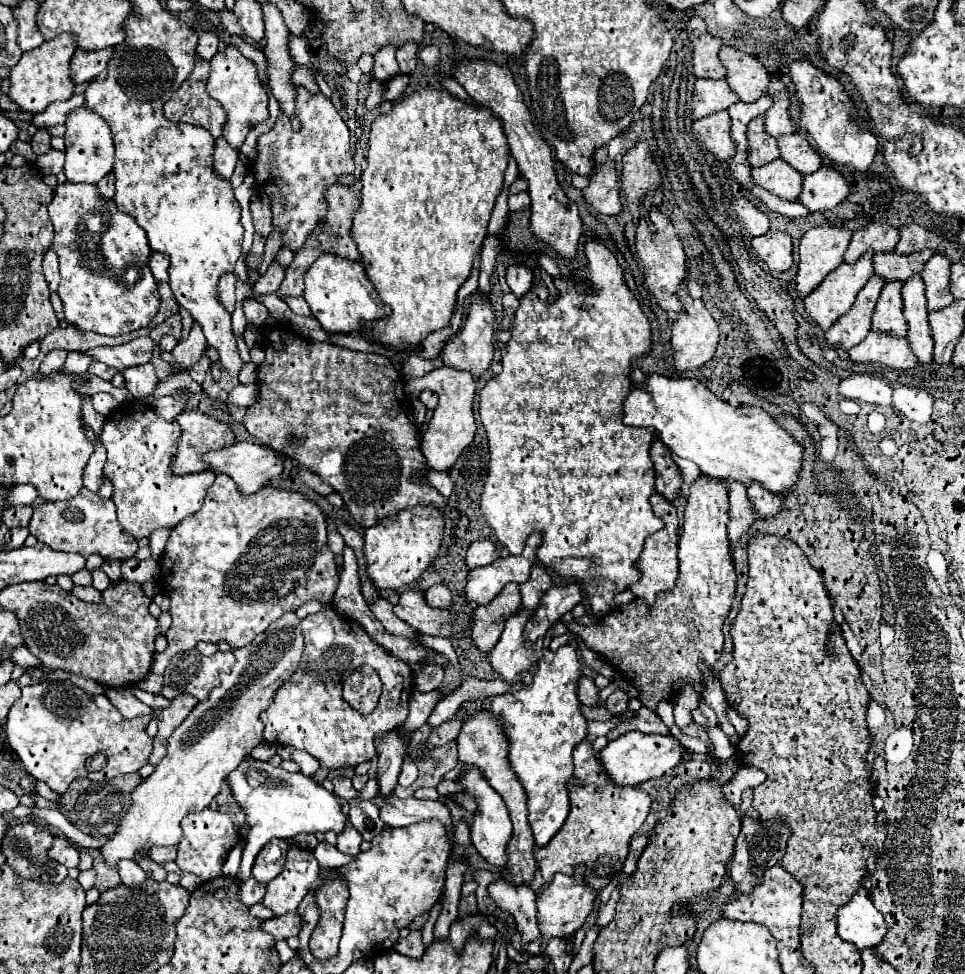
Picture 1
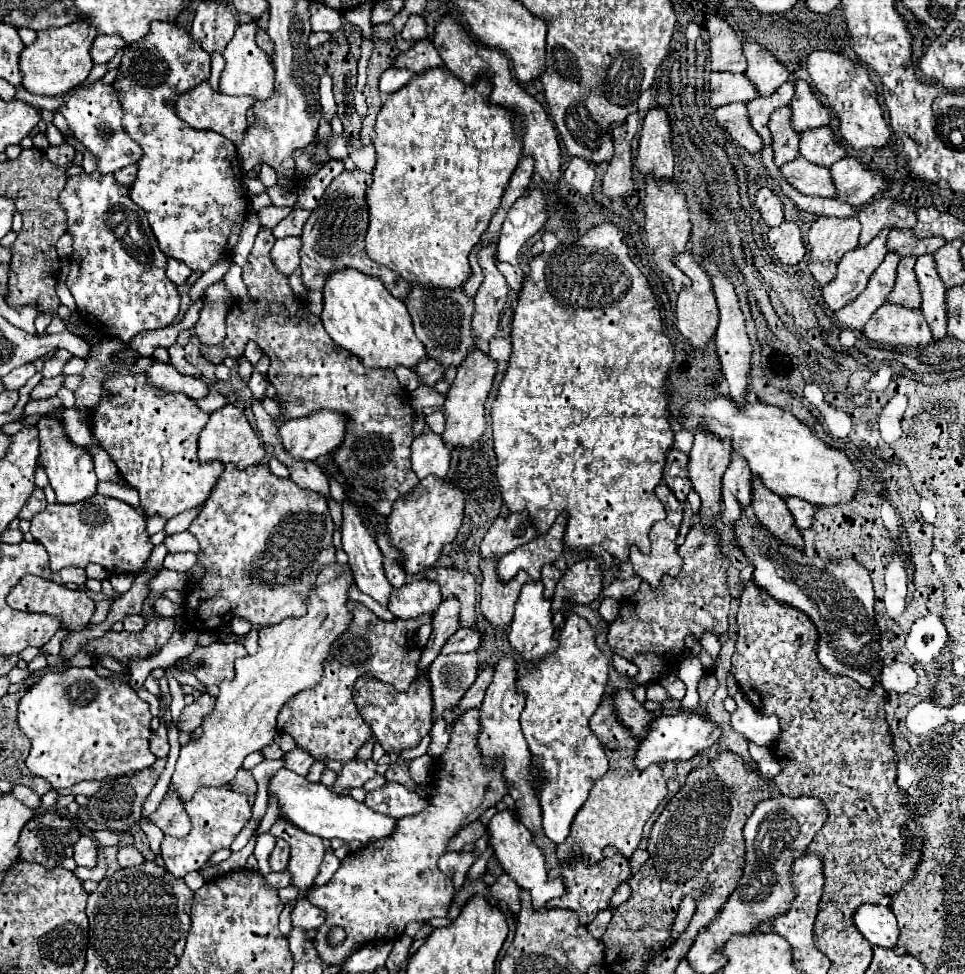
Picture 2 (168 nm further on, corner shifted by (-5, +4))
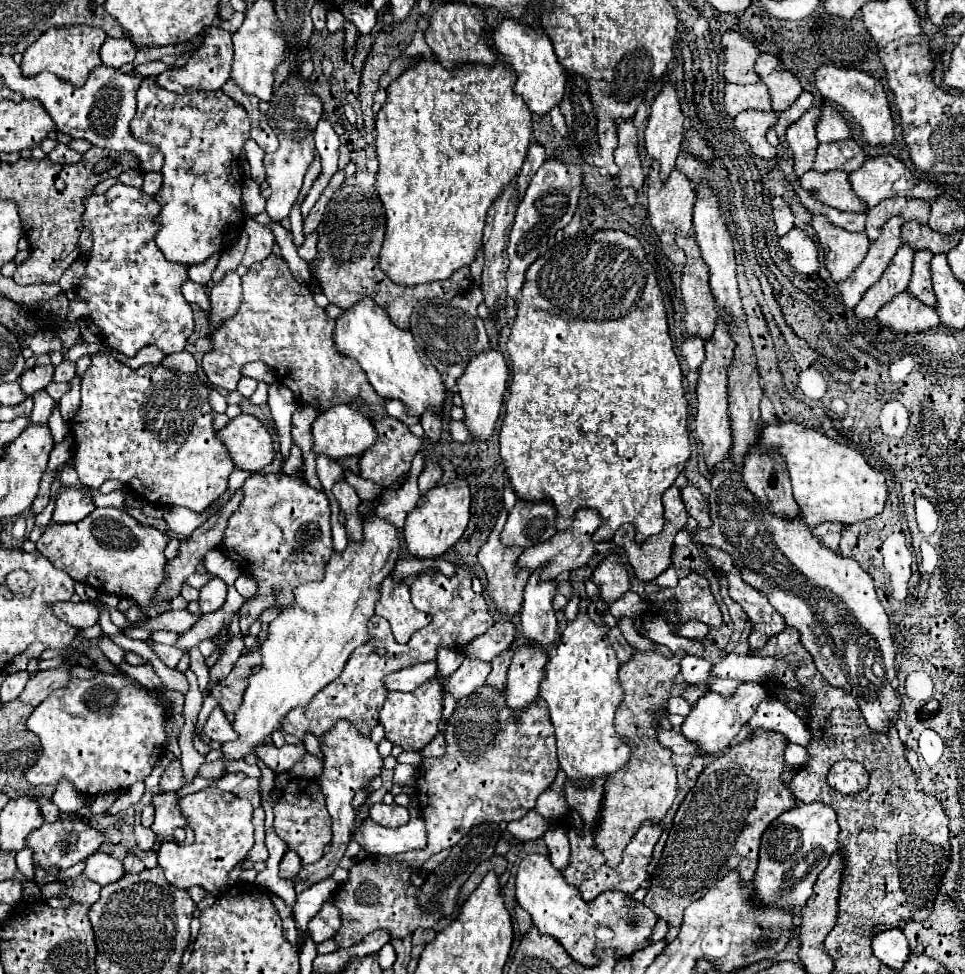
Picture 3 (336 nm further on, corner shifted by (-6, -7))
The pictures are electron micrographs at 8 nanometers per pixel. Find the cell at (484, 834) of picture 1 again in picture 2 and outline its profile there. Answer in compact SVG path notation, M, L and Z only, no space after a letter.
M511 810L497 812L497 814L491 818L489 832L491 832L489 844L493 846L499 864L503 866L503 870L505 870L523 890L527 890L527 892L531 894L531 898L533 898L533 908L535 908L535 910L541 910L551 898L561 898L561 896L567 892L567 890L565 890L565 882L563 882L561 878L551 880L551 878L547 876L545 856L543 856L541 848L537 848L537 844L533 842L533 834L531 834L523 824L519 824L519 820L515 818L515 814L513 814Z

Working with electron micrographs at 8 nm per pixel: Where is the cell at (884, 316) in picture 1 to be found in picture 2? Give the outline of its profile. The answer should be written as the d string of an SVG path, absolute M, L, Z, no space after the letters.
M905 256L899 262L897 268L897 284L893 292L887 296L887 302L893 304L903 304L905 308L919 308L921 306L921 292L919 292L919 282L915 276L915 256Z

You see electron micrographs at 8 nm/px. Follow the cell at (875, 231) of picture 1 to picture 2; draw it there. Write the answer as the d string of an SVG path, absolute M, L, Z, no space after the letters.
M881 198L861 208L857 218L863 226L859 246L865 246L883 228L913 228L917 224L917 210L895 198Z

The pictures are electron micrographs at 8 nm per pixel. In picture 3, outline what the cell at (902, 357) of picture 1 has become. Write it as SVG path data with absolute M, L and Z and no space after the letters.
M906 291L886 303L878 311L876 321L892 333L924 333L940 323L932 307L924 307Z

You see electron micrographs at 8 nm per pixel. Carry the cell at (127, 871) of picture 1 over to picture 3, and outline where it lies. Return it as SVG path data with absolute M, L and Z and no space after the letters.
M132 853L126 855L126 859L122 861L122 865L124 865L126 873L140 873L140 871L144 871L144 863L136 855L132 855Z

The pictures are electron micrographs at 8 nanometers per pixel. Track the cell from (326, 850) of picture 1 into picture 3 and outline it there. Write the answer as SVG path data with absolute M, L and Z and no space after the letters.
M328 877L316 885L312 885L310 889L302 891L296 899L296 905L294 905L294 919L296 919L296 925L298 929L306 931L306 923L320 911L320 907L334 895L338 883Z

